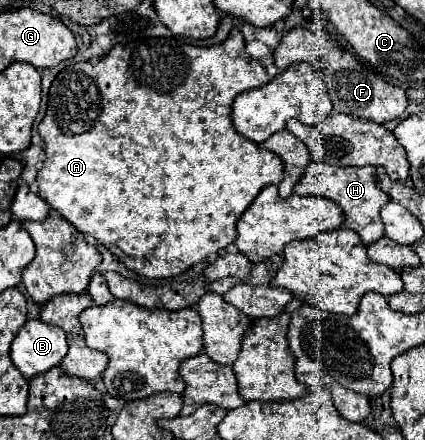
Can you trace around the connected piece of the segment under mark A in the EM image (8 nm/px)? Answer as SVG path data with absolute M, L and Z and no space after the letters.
M238 28L230 32L230 36L216 46L200 48L186 42L180 42L176 38L156 38L156 40L142 40L142 42L128 42L128 44L116 44L98 64L80 62L66 66L56 80L50 86L50 98L48 98L48 110L42 122L38 124L38 132L42 140L46 142L46 160L42 170L38 172L38 194L54 208L58 210L68 222L72 222L82 234L88 234L96 238L100 244L110 248L110 252L132 272L146 276L146 278L172 278L182 272L186 272L190 266L206 260L210 254L216 254L224 250L230 242L236 238L236 222L242 216L242 212L252 204L252 200L260 194L264 186L280 184L280 172L284 176L284 166L280 164L280 158L272 154L270 150L262 148L240 136L230 120L230 106L238 94L244 90L252 90L258 86L264 86L270 82L270 76L266 74L264 66L254 60L244 50L244 38Z

